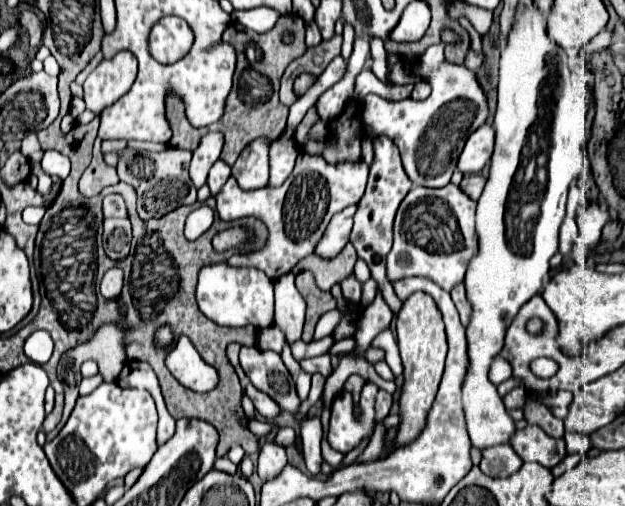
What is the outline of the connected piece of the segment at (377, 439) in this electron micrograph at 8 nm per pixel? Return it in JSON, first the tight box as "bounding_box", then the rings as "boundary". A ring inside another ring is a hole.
{"bounding_box":[355,422,389,464],"boundary":[[[379,422],[379,424],[375,426],[375,432],[373,432],[373,436],[371,436],[367,448],[357,456],[355,464],[373,462],[373,460],[381,458],[381,454],[383,454],[385,448],[387,448],[387,430],[389,430],[389,428],[387,428],[383,422]]]}

